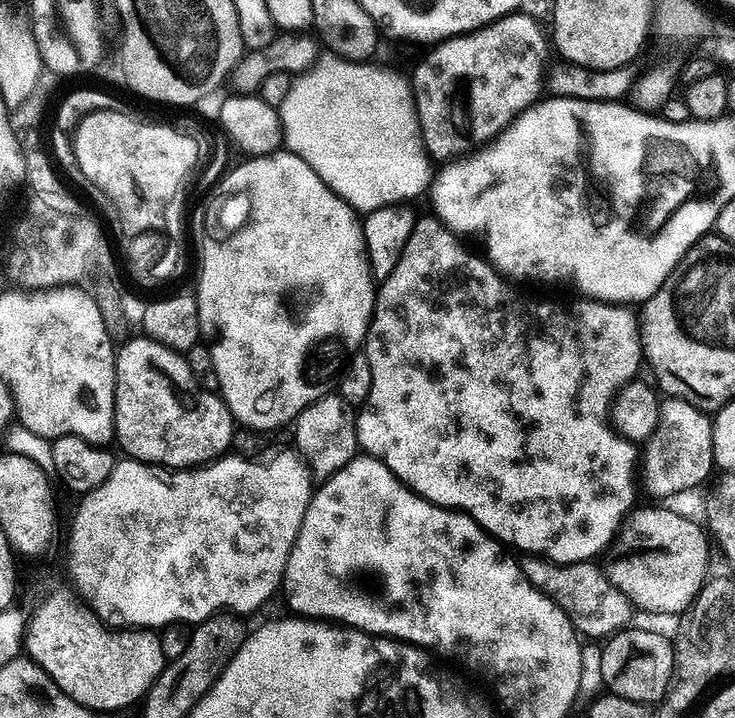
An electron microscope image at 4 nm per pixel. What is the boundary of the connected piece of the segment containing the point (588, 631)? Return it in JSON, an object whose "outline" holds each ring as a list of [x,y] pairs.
{"outline":[[[525,555],[520,570],[542,594],[546,594],[572,620],[577,633],[584,638],[607,638],[633,623],[634,606],[608,581],[607,571],[599,563],[556,564],[543,556]]]}

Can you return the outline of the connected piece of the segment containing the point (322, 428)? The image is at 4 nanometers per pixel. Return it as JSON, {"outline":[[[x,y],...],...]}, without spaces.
{"outline":[[[320,394],[296,415],[294,448],[317,481],[327,480],[338,470],[342,470],[342,466],[346,466],[358,454],[356,414],[357,409],[347,404],[339,394],[332,394],[332,396]]]}

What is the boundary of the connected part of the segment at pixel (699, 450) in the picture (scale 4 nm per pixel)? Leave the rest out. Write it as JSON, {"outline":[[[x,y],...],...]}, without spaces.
{"outline":[[[665,399],[658,426],[642,448],[643,485],[645,482],[657,498],[663,498],[699,489],[699,484],[713,472],[712,416],[685,400]]]}

